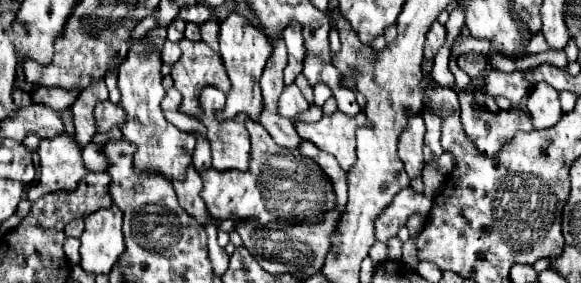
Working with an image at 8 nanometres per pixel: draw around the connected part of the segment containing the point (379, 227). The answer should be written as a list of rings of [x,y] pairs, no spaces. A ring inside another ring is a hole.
[[[405,188],[401,190],[393,202],[385,208],[385,212],[381,214],[381,218],[377,218],[375,224],[375,236],[379,242],[387,242],[389,238],[393,238],[399,228],[409,220],[411,214],[429,214],[433,206],[431,198],[425,198],[423,194],[417,194],[413,188]]]

